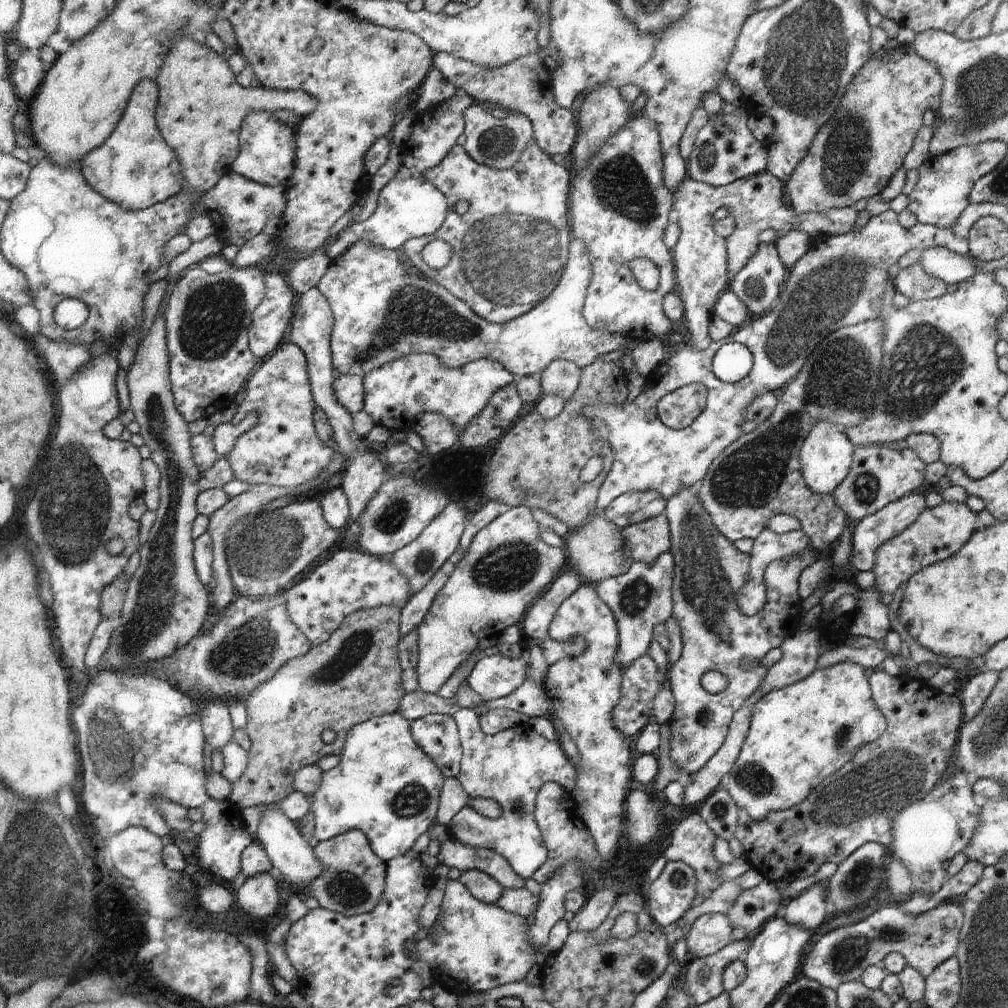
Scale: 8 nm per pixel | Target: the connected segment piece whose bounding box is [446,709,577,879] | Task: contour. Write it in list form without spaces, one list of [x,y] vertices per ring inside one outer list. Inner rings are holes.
[[[460,709],[452,718],[458,727],[463,750],[457,779],[470,798],[490,798],[500,805],[502,813],[496,819],[489,819],[480,815],[472,806],[466,805],[447,824],[447,834],[460,844],[497,852],[508,861],[510,868],[518,876],[523,879],[530,878],[547,858],[547,848],[534,816],[538,793],[546,783],[556,783],[566,790],[573,791],[577,781],[575,764],[566,756],[560,743],[546,740],[541,734],[534,732],[528,724],[516,725],[492,736],[482,732],[479,716],[473,710]]]

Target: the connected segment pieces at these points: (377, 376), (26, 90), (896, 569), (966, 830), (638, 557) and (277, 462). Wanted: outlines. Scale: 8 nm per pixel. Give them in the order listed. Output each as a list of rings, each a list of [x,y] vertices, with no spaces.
[[[418,353],[403,356],[402,358],[386,363],[380,368],[375,368],[363,376],[364,387],[364,406],[366,411],[373,419],[376,425],[386,426],[391,431],[410,430],[412,419],[420,413],[430,411],[444,415],[453,427],[457,428],[460,434],[464,427],[488,404],[491,396],[503,386],[509,385],[517,380],[517,376],[507,371],[502,364],[490,359],[478,359],[469,362],[463,367],[451,369],[445,367],[441,360],[428,353]]]
[[[20,47],[16,68],[11,73],[13,87],[18,98],[30,102],[44,80],[46,71],[39,54]]]
[[[944,501],[935,508],[926,508],[916,520],[905,528],[899,535],[886,541],[876,553],[875,574],[876,586],[881,594],[894,595],[900,584],[908,582],[911,576],[920,572],[928,565],[939,563],[941,560],[958,552],[970,537],[986,526],[977,513],[972,512],[966,504],[947,503]]]
[[[958,771],[944,784],[937,784],[924,798],[916,800],[903,808],[893,823],[893,837],[889,852],[893,857],[900,859],[908,868],[912,879],[912,894],[931,897],[935,895],[947,879],[947,866],[950,861],[970,844],[974,833],[977,831],[979,816],[981,815],[981,801],[977,799],[972,787],[968,785],[967,772]]]
[[[658,515],[636,525],[621,529],[634,561],[650,564],[671,550],[671,534],[666,515]]]
[[[284,340],[268,358],[259,361],[250,378],[245,382],[244,388],[244,398],[238,404],[236,414],[230,423],[236,426],[246,415],[252,413],[256,416],[257,424],[237,436],[232,450],[224,456],[229,460],[234,471],[234,479],[247,482],[249,485],[260,483],[294,489],[321,476],[330,466],[336,451],[326,446],[315,432],[313,416],[316,406],[309,383],[307,360],[302,350],[288,340]]]

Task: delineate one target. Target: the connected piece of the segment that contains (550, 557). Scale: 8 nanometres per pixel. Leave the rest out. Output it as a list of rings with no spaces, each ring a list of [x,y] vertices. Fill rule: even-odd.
[[[520,505],[509,508],[486,528],[480,530],[472,539],[464,558],[457,564],[444,588],[436,595],[424,620],[417,626],[419,657],[416,670],[419,688],[424,692],[436,694],[458,665],[478,648],[478,642],[482,638],[498,638],[505,628],[518,624],[535,598],[554,582],[566,566],[566,553],[564,554],[560,548],[544,543],[540,538],[539,524],[529,507]]]

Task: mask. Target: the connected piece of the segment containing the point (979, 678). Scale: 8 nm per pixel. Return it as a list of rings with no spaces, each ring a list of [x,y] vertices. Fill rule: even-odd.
[[[985,671],[972,676],[962,690],[960,700],[964,716],[964,723],[978,716],[984,701],[997,683],[998,673]]]

